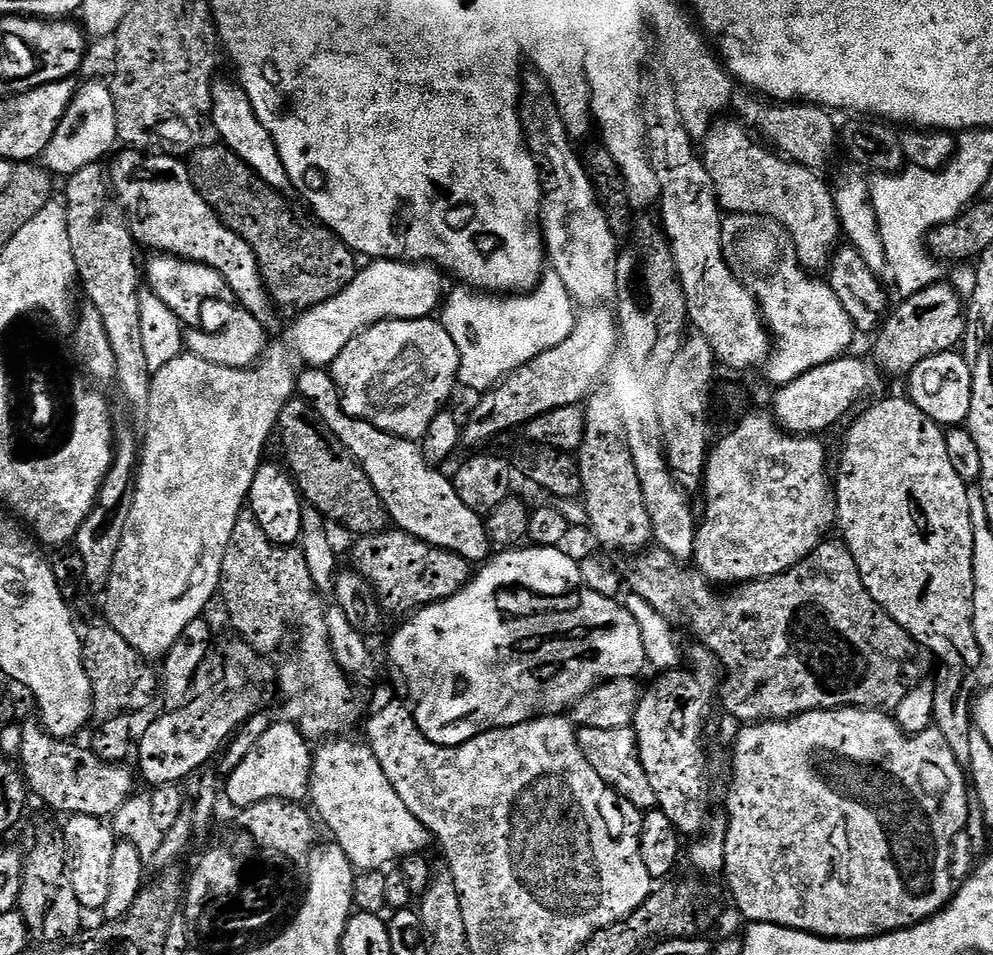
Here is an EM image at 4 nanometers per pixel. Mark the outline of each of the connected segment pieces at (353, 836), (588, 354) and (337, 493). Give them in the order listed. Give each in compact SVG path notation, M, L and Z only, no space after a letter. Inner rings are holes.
M337 737L330 738L326 741L323 741L319 746L315 749L313 753L312 760L312 768L311 768L311 786L309 788L309 799L312 800L314 806L312 805L313 811L317 814L317 817L326 824L327 828L330 830L333 841L339 846L340 849L343 850L343 853L346 854L348 861L351 862L353 869L357 871L363 872L371 872L371 871L381 871L385 869L386 864L393 861L399 861L404 859L406 856L415 856L421 855L425 853L428 849L426 849L429 845L432 846L434 842L434 837L428 828L422 826L422 822L419 822L418 818L415 818L414 814L407 809L406 804L402 801L402 798L398 796L398 792L394 790L394 786L390 785L390 780L386 778L385 771L382 770L381 763L378 762L376 758L374 758L372 748L369 748L367 743L354 742L352 738L345 737Z
M588 306L583 309L576 317L570 336L558 346L553 346L545 353L538 354L536 358L531 358L522 366L518 366L509 376L503 376L502 379L493 384L491 388L483 393L484 396L472 408L472 413L468 416L467 422L462 428L463 447L476 450L487 440L492 440L495 436L500 436L503 432L508 432L511 428L516 430L523 429L528 421L546 414L550 410L558 410L562 406L574 406L575 404L583 405L585 401L593 395L596 383L600 380L600 375L604 371L609 371L608 362L616 352L616 347L621 347L622 337L620 335L620 326L616 319L615 311L608 306Z
M293 398L284 403L278 421L278 440L279 436L280 444L284 447L285 461L283 460L283 463L292 479L295 480L296 487L300 489L301 497L320 511L333 525L334 523L341 524L342 527L356 532L357 537L371 536L372 533L383 532L389 527L388 511L384 509L384 504L378 498L374 486L370 486L370 478L366 478L362 466L358 466L358 462L350 454L350 450L346 450L346 446L342 446L342 442L338 442L338 438L334 438L334 434L326 426L326 422L322 422L322 418L318 418L318 414L306 401Z

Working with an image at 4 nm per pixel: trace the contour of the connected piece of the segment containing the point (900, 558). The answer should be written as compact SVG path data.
M901 398L901 400L880 400L873 408L868 408L852 425L848 428L848 437L844 440L844 449L840 452L840 469L835 469L834 472L834 516L838 521L838 528L840 524L840 532L842 535L842 543L848 547L850 554L854 554L854 562L858 566L858 574L862 574L862 586L866 586L866 590L870 594L870 598L874 598L874 602L878 602L878 606L882 606L882 610L886 610L886 614L890 614L890 618L894 622L898 622L898 626L902 626L902 630L906 630L912 635L913 641L917 645L920 644L924 648L929 648L930 651L936 655L936 660L941 664L941 668L937 670L936 676L934 675L934 683L936 686L936 693L934 694L934 718L932 719L933 725L942 734L942 738L946 738L947 744L950 745L950 751L954 754L954 758L958 758L958 762L967 770L970 766L970 734L974 731L974 704L970 699L960 700L960 691L964 688L964 683L968 680L968 660L964 657L964 652L960 648L970 648L970 650L976 648L976 635L974 634L974 526L971 525L970 514L970 501L967 497L969 485L962 482L962 478L958 478L958 474L954 470L954 465L951 464L949 456L946 455L946 432L941 425L936 424L933 420L927 416L922 410L918 410L918 406L913 404L911 400L907 398Z

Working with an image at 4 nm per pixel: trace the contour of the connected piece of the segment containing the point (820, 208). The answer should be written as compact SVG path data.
M728 119L713 124L702 140L702 159L713 179L721 209L728 214L749 212L772 217L790 234L800 264L812 274L820 274L823 268L825 271L842 240L836 197L830 184L828 188L819 171L795 164L761 143L743 123Z

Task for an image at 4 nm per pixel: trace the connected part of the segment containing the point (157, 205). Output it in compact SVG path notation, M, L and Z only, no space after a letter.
M124 150L110 164L112 191L128 217L132 239L141 249L153 248L151 251L156 254L179 256L212 267L224 276L243 311L254 314L265 326L272 326L278 312L264 284L256 256L242 237L224 225L206 198L198 194L187 163L176 156L179 155Z

